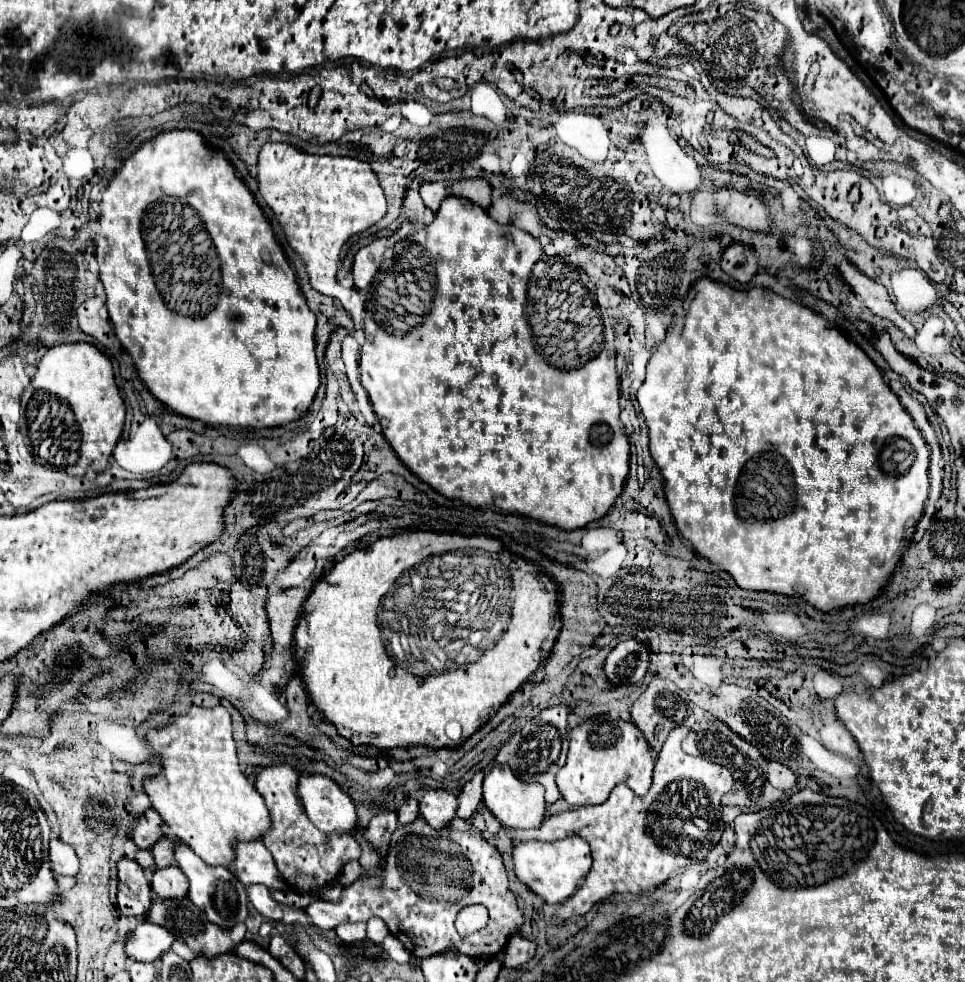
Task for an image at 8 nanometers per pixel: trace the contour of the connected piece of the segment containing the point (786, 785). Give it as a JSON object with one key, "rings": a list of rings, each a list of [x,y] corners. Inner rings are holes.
{"rings":[[[768,762],[768,782],[774,786],[774,788],[780,788],[780,790],[790,790],[796,786],[796,776],[792,774],[790,768],[778,764],[778,762]]]}

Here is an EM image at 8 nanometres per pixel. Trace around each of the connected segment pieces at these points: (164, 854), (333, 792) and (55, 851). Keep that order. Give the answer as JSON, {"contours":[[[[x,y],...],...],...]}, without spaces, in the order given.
{"contours":[[[[162,838],[160,842],[154,844],[152,848],[152,854],[156,858],[156,864],[158,868],[166,868],[166,866],[176,866],[174,862],[174,840],[172,838]]],[[[300,776],[300,796],[308,818],[326,834],[350,834],[356,830],[356,806],[330,778]]],[[[62,840],[50,842],[50,862],[54,874],[64,876],[76,876],[78,874],[78,856],[70,844],[64,844]]]]}

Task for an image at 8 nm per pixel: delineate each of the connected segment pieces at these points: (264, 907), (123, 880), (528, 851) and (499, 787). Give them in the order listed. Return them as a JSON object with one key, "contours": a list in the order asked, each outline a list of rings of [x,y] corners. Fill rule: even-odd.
{"contours":[[[[253,884],[247,888],[248,897],[255,909],[264,916],[278,920],[282,918],[283,912],[271,896],[270,890],[262,884]]],[[[122,858],[118,862],[118,906],[124,916],[142,918],[150,910],[152,888],[136,860]]],[[[570,836],[556,842],[518,842],[514,844],[514,872],[532,892],[542,896],[548,904],[560,904],[568,900],[580,886],[582,878],[590,872],[592,856],[590,846],[580,836]]],[[[494,766],[484,778],[484,804],[506,828],[538,828],[546,818],[544,788],[518,780],[508,766]]]]}

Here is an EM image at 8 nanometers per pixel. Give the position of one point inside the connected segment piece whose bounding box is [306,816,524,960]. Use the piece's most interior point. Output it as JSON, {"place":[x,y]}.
{"place":[428,876]}

